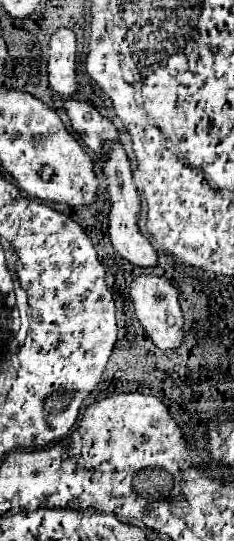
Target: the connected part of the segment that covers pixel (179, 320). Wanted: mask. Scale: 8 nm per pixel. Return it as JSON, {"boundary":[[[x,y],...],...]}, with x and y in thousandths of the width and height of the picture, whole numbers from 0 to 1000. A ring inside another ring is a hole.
{"boundary":[[[585,508],[551,530],[551,549],[577,564],[577,579],[645,623],[654,638],[697,652],[748,649],[782,630],[782,579],[765,567],[756,534],[697,512],[671,508]]]}

